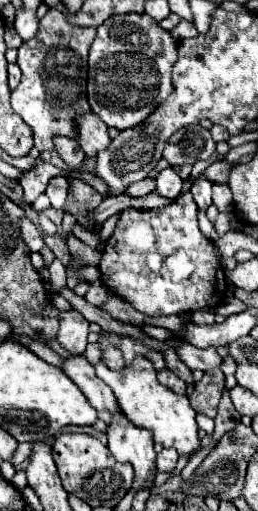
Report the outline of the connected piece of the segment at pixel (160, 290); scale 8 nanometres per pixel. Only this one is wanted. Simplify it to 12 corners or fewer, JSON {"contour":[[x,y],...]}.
{"contour":[[181,193],[121,211],[103,285],[149,317],[215,309],[219,255]]}

